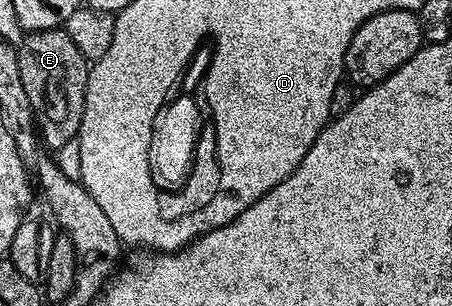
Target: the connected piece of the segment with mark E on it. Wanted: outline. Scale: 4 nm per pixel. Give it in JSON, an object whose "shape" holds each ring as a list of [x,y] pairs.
{"shape":[[[53,29],[51,31],[34,31],[23,36],[16,52],[18,69],[22,73],[22,85],[26,85],[26,94],[30,97],[30,105],[34,109],[36,126],[43,146],[64,147],[68,142],[75,140],[80,133],[82,113],[84,112],[84,94],[88,84],[89,60],[70,41],[67,30]]]}

